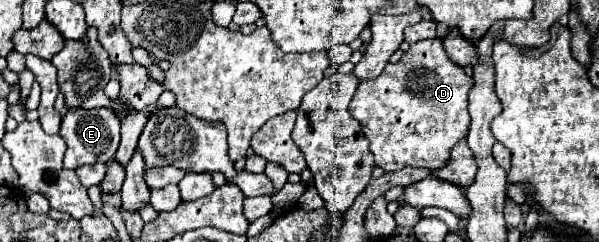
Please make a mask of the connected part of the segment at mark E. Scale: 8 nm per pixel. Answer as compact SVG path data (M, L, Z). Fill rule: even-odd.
M70 108L62 118L60 136L64 138L68 150L64 154L64 166L74 170L84 164L108 162L114 158L120 144L120 118L112 108Z

